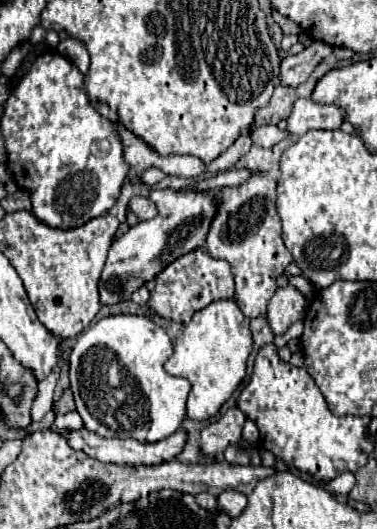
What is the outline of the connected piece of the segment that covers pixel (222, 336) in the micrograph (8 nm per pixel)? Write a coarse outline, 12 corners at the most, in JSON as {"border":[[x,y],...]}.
{"border":[[235,301],[197,311],[165,371],[209,421],[241,385],[251,333]]}

